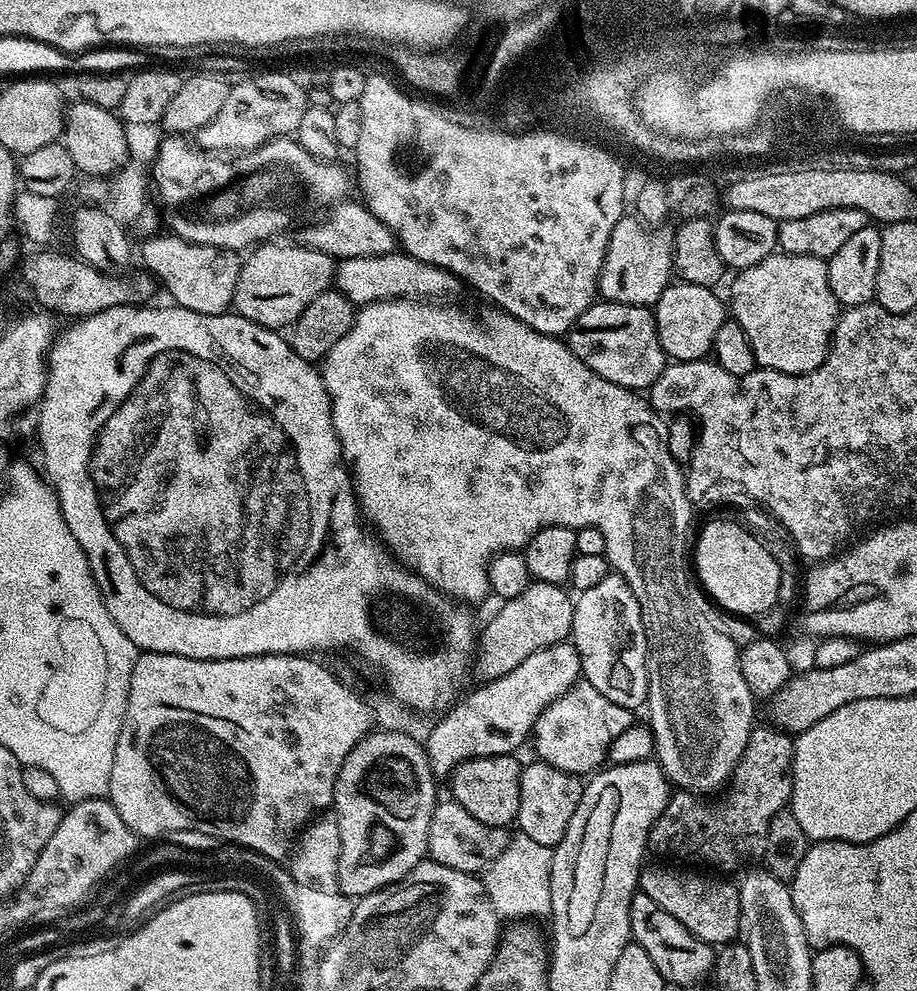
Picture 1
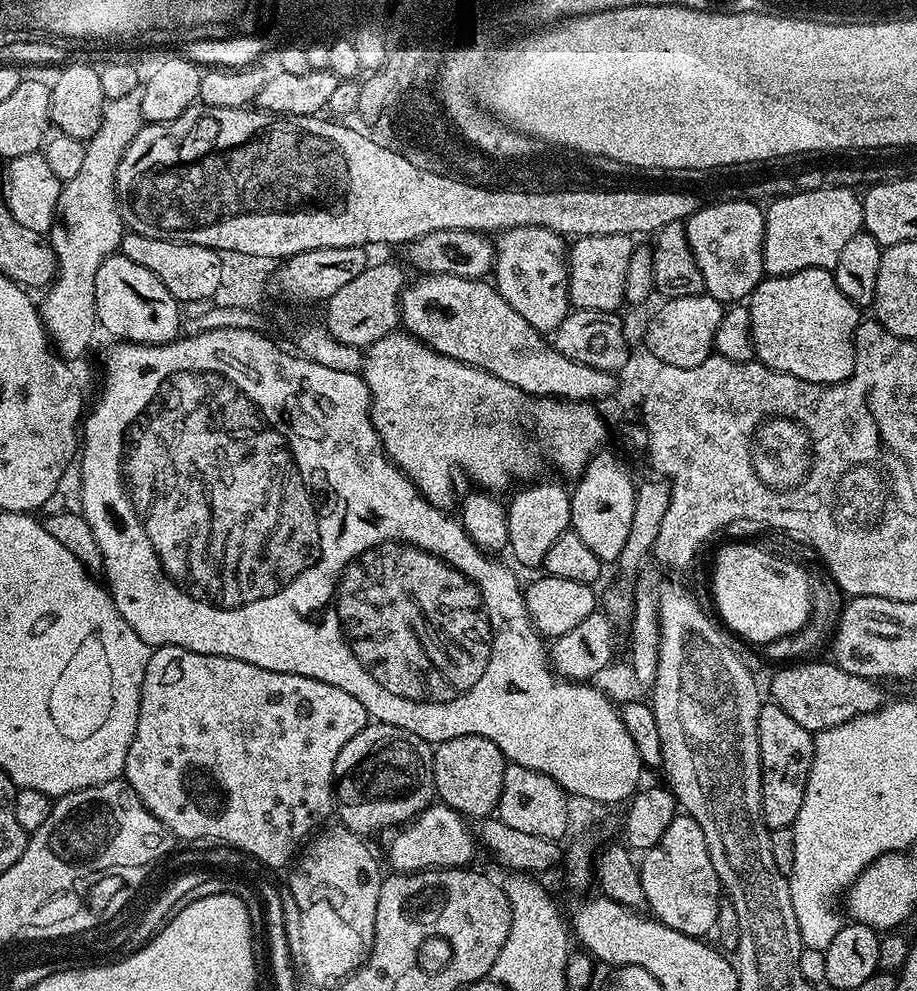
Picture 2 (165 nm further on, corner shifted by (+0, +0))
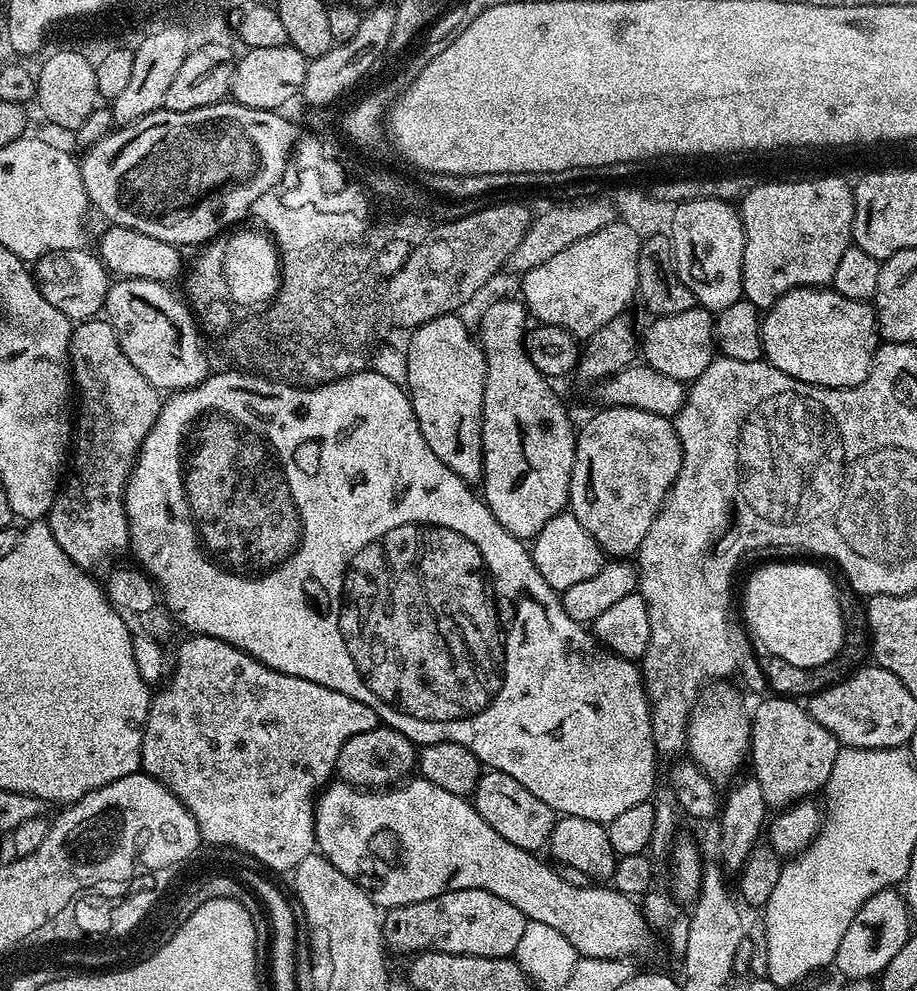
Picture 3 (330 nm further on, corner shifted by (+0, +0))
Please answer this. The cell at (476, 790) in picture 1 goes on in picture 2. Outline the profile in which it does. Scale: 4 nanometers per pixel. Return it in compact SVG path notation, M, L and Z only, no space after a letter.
M455 736L435 745L432 769L439 803L465 818L488 818L500 807L506 761L502 750L485 736Z

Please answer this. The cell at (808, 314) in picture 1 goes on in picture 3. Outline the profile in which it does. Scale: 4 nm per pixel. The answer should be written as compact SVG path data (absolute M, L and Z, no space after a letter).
M831 287L795 288L772 303L763 313L760 322L763 359L774 365L782 374L798 378L819 388L853 388L870 374L872 356L878 347L878 325L876 310L871 303L846 298Z

